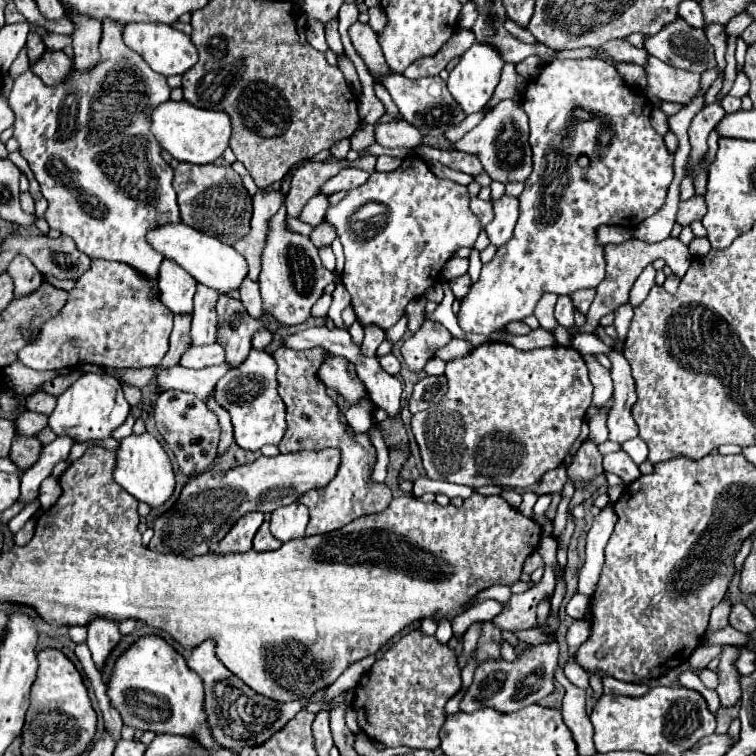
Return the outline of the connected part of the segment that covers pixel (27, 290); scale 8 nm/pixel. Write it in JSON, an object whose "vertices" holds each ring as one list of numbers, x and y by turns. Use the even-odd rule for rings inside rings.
{"vertices":[[17,255,9,263,7,273,11,275,13,285,15,285,15,291,13,291,15,297,31,295,43,283,43,275,39,273,39,269,35,269,35,265,31,265,31,261,27,257,23,257,23,255]]}

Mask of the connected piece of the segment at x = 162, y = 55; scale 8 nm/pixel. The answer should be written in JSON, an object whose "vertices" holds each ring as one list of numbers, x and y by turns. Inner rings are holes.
{"vertices":[[129,23,127,29,123,31,127,45,131,45,131,49,135,49,147,63,151,69,155,69,155,73,161,73,163,77,171,77,171,75,183,75,185,71,189,71,195,63,197,63,197,49,191,43,189,35,173,29,171,25,165,23]]}

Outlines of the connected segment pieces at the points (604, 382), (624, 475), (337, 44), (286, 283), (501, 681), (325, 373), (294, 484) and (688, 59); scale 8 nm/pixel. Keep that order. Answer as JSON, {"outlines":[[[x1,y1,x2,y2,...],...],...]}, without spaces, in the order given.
{"outlines":[[[583,355,587,369,589,369,589,379,593,383,593,401,591,407,601,407,609,399,609,371,597,361,595,355]],[[625,451,603,455,603,469,615,473,617,477,621,477,621,481,625,485,631,485,633,481,637,481,641,477,639,467,631,461,631,457]],[[327,25,327,43,329,43,329,49,337,57,343,55,343,45,341,45,341,37,339,37,339,31,337,31,337,25]],[[283,205,271,219,271,233,263,249,263,267,259,275,259,289,263,301,263,315,275,319,281,327,301,325,311,317,311,307,323,295,325,285,339,283,339,279,321,265,317,247,309,237,287,231,286,208]],[[547,643,547,645,529,647,513,663,507,663,505,659,501,659,501,661,485,661,483,665,479,665,475,669,473,683,465,691,465,695,463,695,461,703,459,703,459,711,473,713,475,709,491,707,491,709,495,709,499,713,507,713,507,711,513,713,513,711,519,711,519,709,523,709,527,705,537,703,539,699,553,693,553,683,555,683,553,671,557,667,557,653,559,653,559,645,557,643]],[[327,353,319,371,317,371,317,377,321,379,321,383,327,389,333,389,339,395,343,395,349,405,355,405,363,399,369,399,363,381,349,373,349,361,341,355]],[[319,449,319,451,297,451,297,453,287,453,287,455,277,455,275,457,260,456,251,464,245,464,233,467,229,471,209,471,203,473,195,479,191,479,183,491,179,501,173,505,173,511,163,513,157,521,155,521,155,535,149,543,151,551,157,553,177,553,177,555,185,555,185,557,193,557,193,555,203,555,207,551,211,551,211,547,215,547,231,529,231,525,243,515,243,513,251,513,251,511,261,511,261,513,273,513,275,509,295,503,301,495,305,495,311,489,321,489,325,487,337,473,341,463,341,451,339,449]],[[685,21,667,25,655,37,645,37,645,49,663,63,691,73,701,75,715,67,713,47,703,29,691,29]]]}

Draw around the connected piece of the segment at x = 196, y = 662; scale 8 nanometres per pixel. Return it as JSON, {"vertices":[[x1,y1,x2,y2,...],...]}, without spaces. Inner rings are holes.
{"vertices":[[205,641,203,645,195,647,191,655,187,657,187,665,203,679,205,683,205,713,211,727,211,733,215,741,219,741,223,747,241,751,243,747,255,747,263,745,267,739,271,739,277,731,283,729,283,725,295,717,295,713,301,709,301,701,289,701,279,703,271,701,269,697,263,697,255,693,251,687,247,687,239,677,235,677,217,657,213,641]]}

